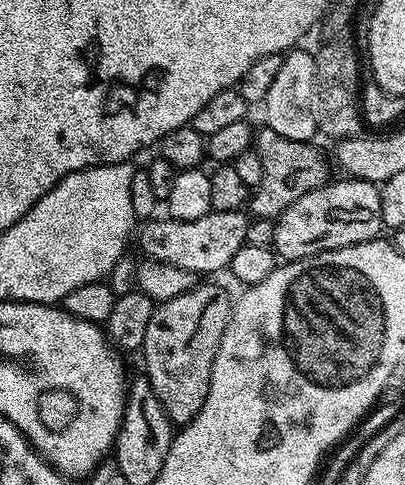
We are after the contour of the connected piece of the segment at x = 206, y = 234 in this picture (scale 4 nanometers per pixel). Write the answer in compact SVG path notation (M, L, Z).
M211 210L209 214L200 216L200 220L176 220L169 216L158 216L147 221L143 230L141 227L137 231L136 242L138 238L138 246L146 258L174 264L176 268L184 268L196 276L214 276L217 270L225 271L232 256L236 256L236 252L240 252L240 248L246 245L250 223L251 219L242 210Z

